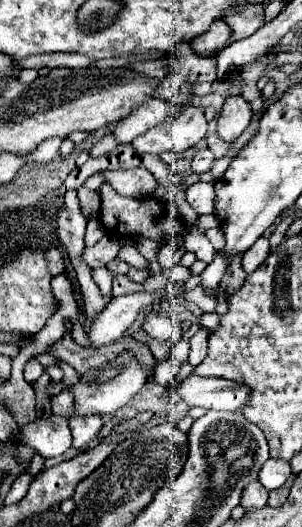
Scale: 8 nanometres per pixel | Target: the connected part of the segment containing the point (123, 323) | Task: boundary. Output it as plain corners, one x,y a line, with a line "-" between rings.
168,281
166,288
162,293
156,294
151,292
137,292
137,294
125,294
125,296
117,296
111,298
111,302
105,306
103,312
95,314
89,330
87,330
87,340
89,340
89,348
101,348
101,346
109,346
119,338
127,338
133,336
135,332
141,330
143,320
147,316
147,312
151,310
149,306
154,304
159,298
170,299
183,293
183,287
178,283

